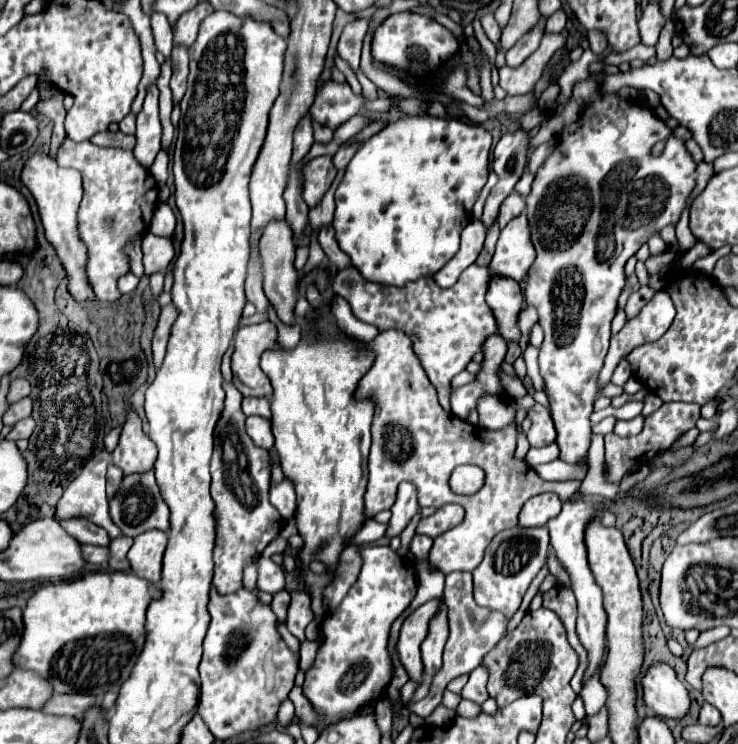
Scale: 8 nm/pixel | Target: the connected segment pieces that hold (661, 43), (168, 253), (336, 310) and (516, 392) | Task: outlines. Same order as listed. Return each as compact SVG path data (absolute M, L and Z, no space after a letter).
M667 21L665 27L661 29L659 41L657 41L657 45L655 45L655 49L657 49L657 59L659 59L659 61L665 61L665 59L669 59L669 57L673 55L673 47L671 47L671 37L673 37L673 33L675 33L675 25L673 25L671 21Z
M147 233L141 243L143 249L143 265L145 273L151 277L153 273L163 273L175 257L175 249L169 237L155 237Z
M337 297L337 299L333 301L333 315L335 315L339 327L341 327L347 335L351 335L351 337L355 337L355 339L359 339L359 341L373 341L373 339L379 335L373 325L367 325L367 323L357 321L355 315L351 313L349 303L345 303L345 299L341 299L341 297Z
M500 370L498 374L509 396L515 396L516 398L520 398L521 396L527 394L526 389L522 384L521 380L509 376L503 370Z

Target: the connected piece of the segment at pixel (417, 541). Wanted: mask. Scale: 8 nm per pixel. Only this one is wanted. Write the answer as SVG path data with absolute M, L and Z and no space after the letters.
M415 535L413 543L411 543L411 551L417 555L417 559L427 559L429 551L431 551L433 539L427 535Z

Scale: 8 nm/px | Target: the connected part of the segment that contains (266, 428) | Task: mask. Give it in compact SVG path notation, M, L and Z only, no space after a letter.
M247 417L247 433L255 441L255 445L271 449L273 447L273 433L271 433L271 421L261 417Z

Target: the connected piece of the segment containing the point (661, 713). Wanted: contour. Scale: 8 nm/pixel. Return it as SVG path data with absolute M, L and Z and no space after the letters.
M661 661L651 663L641 677L645 705L661 719L681 719L689 711L689 695L675 671Z

